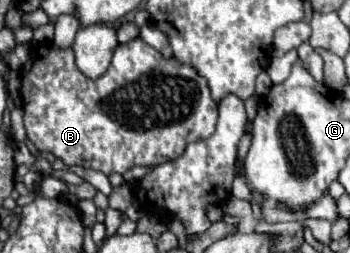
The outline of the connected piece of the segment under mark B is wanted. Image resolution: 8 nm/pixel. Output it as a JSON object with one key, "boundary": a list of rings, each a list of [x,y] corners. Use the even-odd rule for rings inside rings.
{"boundary":[[[140,38],[118,46],[110,68],[98,80],[88,80],[76,68],[72,48],[60,50],[52,44],[40,44],[30,52],[28,62],[22,66],[20,80],[28,140],[34,142],[40,152],[52,152],[66,166],[92,168],[104,174],[124,174],[134,166],[152,166],[172,160],[184,152],[188,142],[204,140],[216,130],[218,108],[208,92],[206,80],[196,76],[194,68],[176,64],[176,60],[162,56]]]}

